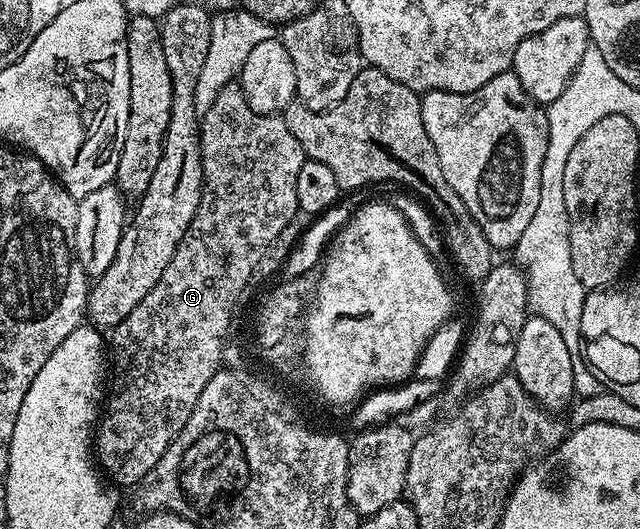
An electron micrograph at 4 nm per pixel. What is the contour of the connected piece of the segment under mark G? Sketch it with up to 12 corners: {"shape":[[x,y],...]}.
{"shape":[[232,81],[159,284],[112,327],[95,458],[157,467],[307,159]]}

